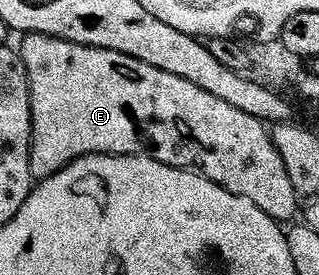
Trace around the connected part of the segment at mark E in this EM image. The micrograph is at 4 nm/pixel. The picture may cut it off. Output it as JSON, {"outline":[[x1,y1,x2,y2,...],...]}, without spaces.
{"outline":[[27,33,21,40,22,42,16,45,16,52,18,58,22,60,22,66,26,72,28,91,30,92,30,154,28,155,28,167,30,168,31,178,50,177,53,173,65,167,69,161,74,161,77,157,83,157,89,153,133,153,136,149,135,141,139,145,139,147,137,146,139,150,145,151,160,163,171,165,177,169,190,169,193,173,198,173,204,179,216,183,221,189,228,190,232,195,240,195,244,199,248,199,248,203,260,207,260,211,264,211,279,223,289,222,291,220,289,217,297,211,298,201,300,202,299,194,295,193,292,187,292,179,288,179,288,171,284,171,284,165,270,141,267,128,258,118,232,107,232,103,224,103,224,99,216,99,216,95,208,95,208,91,196,87,196,83,188,83,188,79,180,79,180,75,160,71,160,67,152,67,148,63,124,55,120,51,72,43,59,37,49,37,43,33]]}

